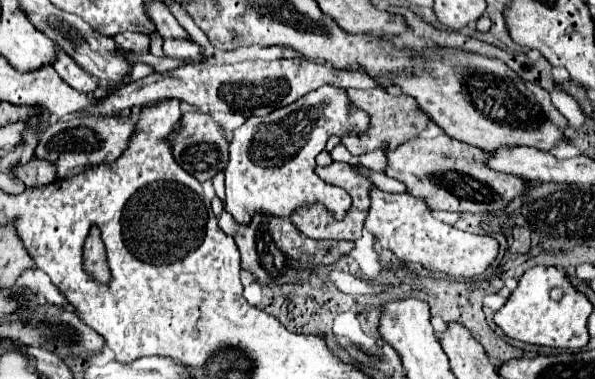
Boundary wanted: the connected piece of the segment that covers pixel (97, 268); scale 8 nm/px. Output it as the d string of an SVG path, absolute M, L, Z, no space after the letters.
M97 225L91 227L91 233L83 247L83 269L87 269L87 273L91 273L95 281L99 281L99 285L107 285L107 281L111 281L111 271L107 269L105 245L101 241Z

